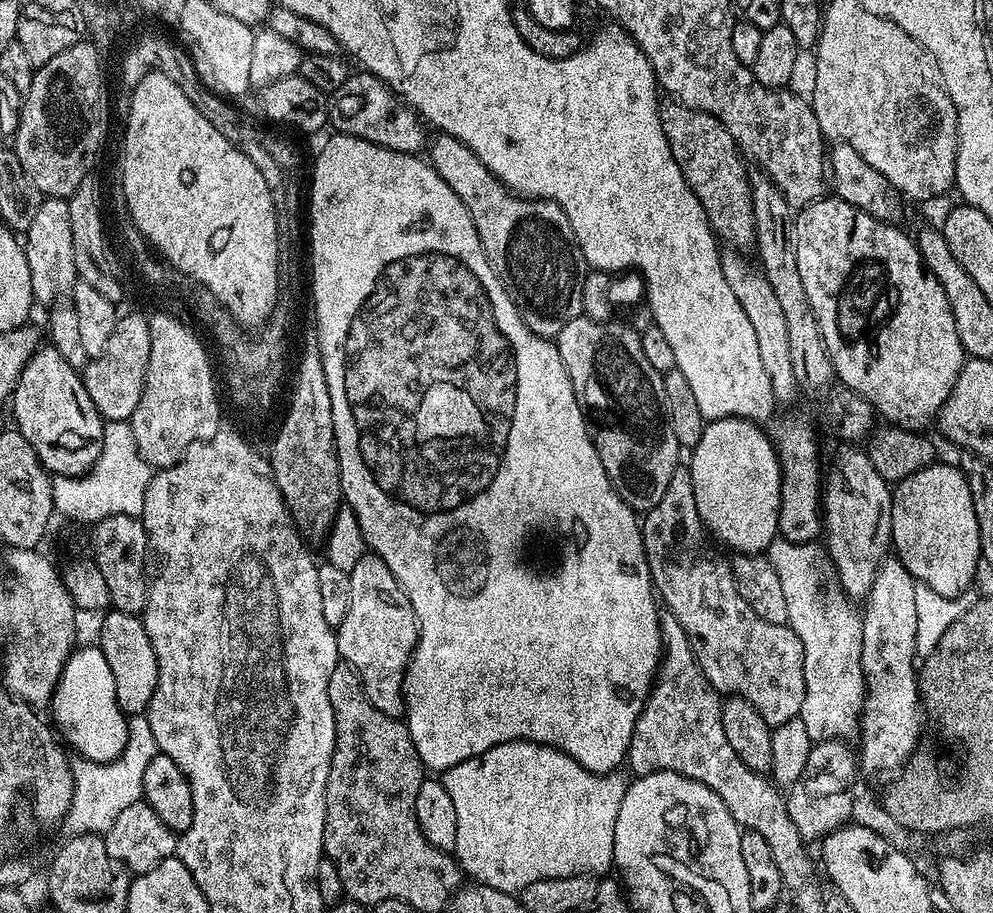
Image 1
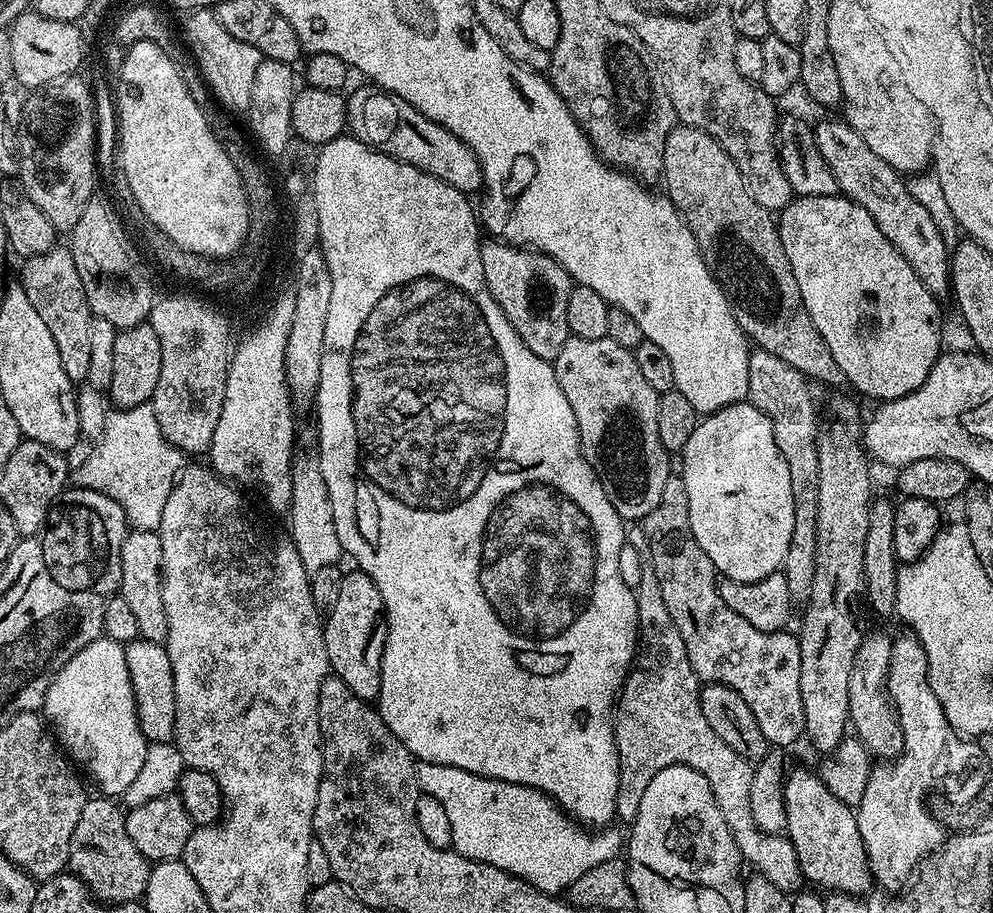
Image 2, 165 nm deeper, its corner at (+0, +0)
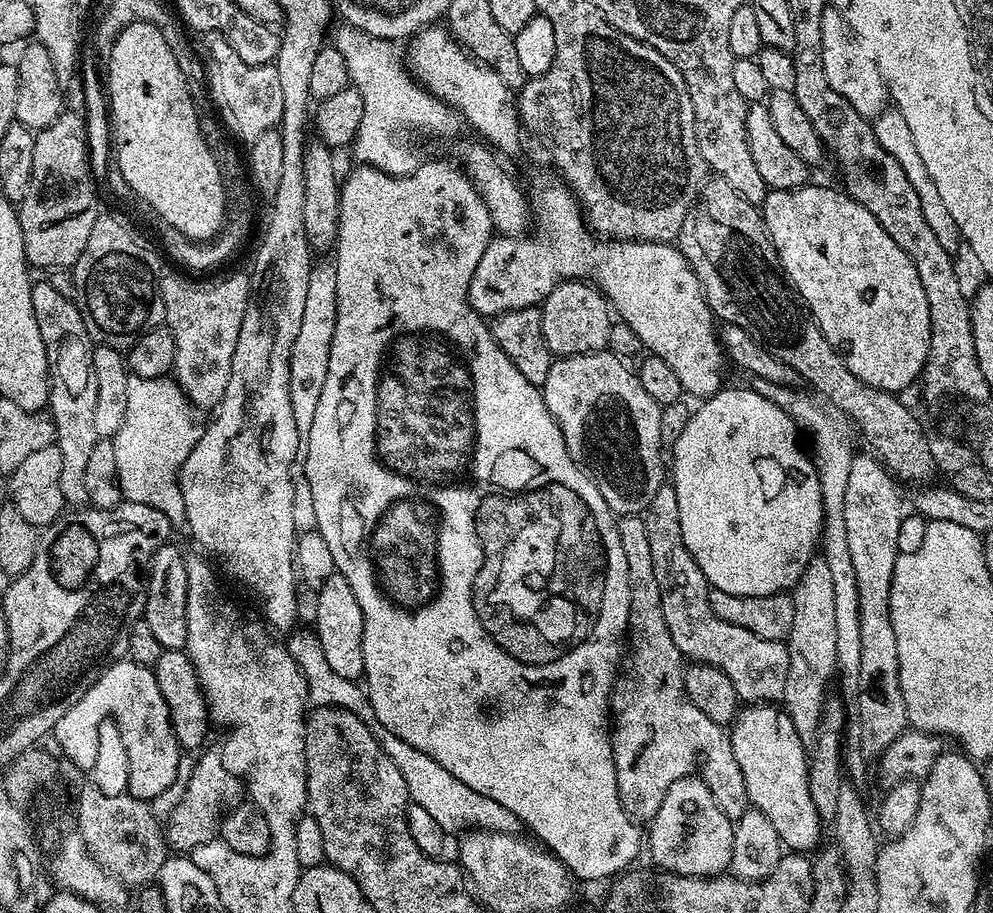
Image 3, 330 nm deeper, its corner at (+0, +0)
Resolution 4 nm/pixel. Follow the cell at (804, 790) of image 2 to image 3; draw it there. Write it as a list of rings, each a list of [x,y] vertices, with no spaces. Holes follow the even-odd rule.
[[[775,703],[744,706],[730,725],[730,735],[734,758],[738,758],[742,778],[746,778],[749,805],[770,818],[785,849],[811,853],[820,840],[822,821],[818,810],[814,810],[814,798],[810,798],[810,758],[806,745],[798,738],[798,730],[794,730],[794,722],[790,722],[783,707]]]

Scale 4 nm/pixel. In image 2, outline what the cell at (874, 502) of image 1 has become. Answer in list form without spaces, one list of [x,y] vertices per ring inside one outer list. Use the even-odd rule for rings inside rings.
[[[861,639],[860,649],[854,658],[854,670],[850,674],[850,706],[848,719],[855,739],[861,740],[864,748],[876,758],[895,761],[904,748],[902,726],[898,722],[896,708],[888,696],[886,681],[888,679],[888,659],[892,653],[892,640]]]

